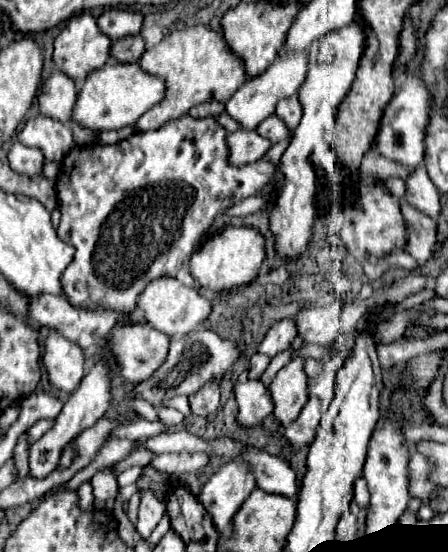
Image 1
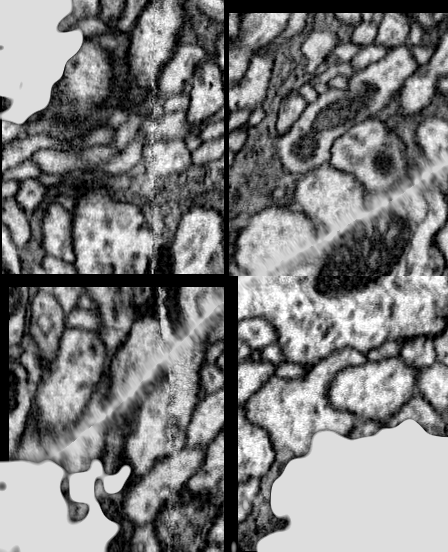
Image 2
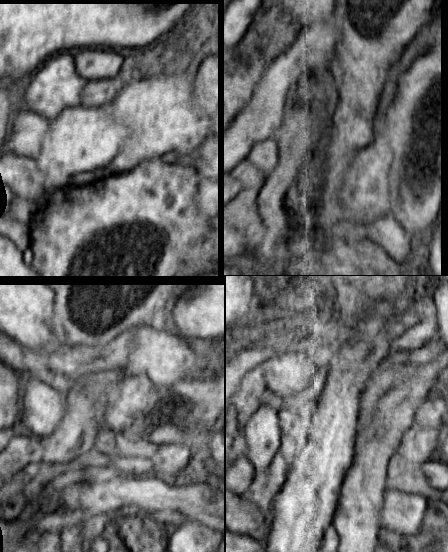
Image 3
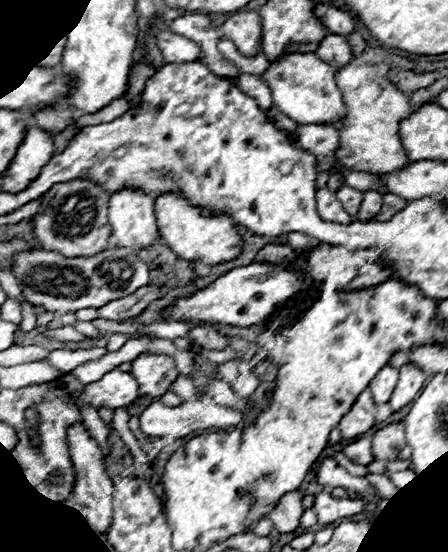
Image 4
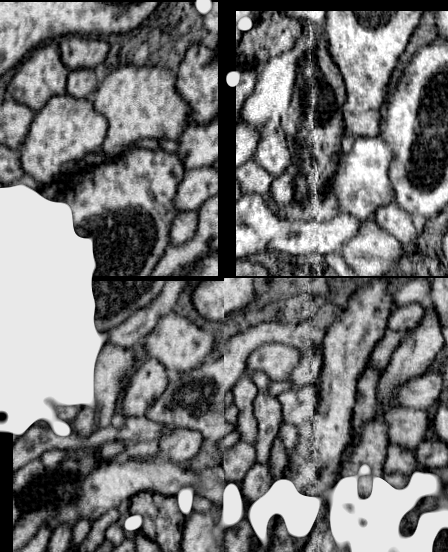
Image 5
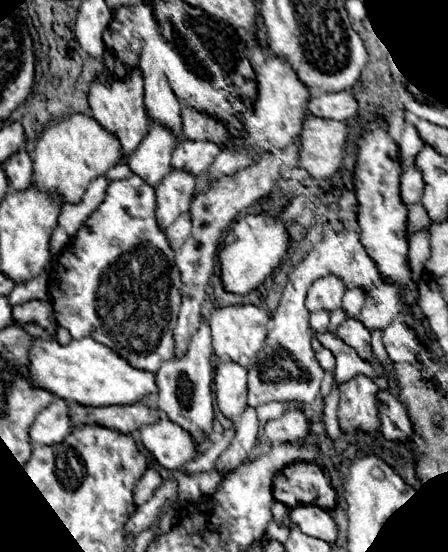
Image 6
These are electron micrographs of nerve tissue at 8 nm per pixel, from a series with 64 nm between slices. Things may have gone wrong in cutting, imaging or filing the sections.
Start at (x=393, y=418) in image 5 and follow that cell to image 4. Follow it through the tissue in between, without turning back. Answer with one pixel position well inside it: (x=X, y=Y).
(x=286, y=517)

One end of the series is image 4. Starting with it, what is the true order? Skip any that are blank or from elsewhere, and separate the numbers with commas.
4, 2, 1, 3, 5, 6

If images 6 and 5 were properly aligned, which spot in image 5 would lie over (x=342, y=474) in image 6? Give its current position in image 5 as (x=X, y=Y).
(x=195, y=523)

